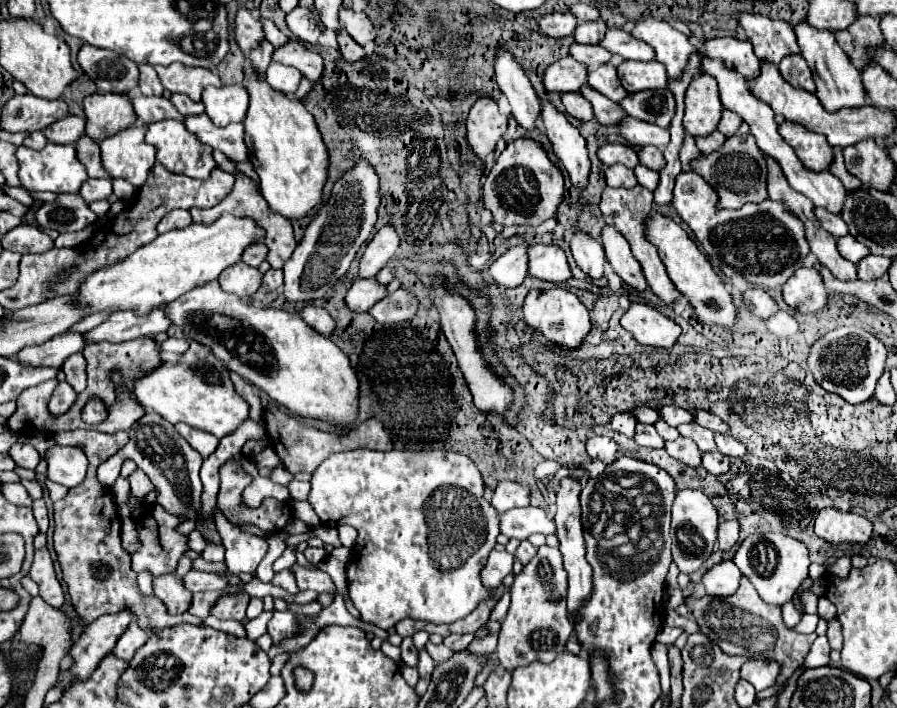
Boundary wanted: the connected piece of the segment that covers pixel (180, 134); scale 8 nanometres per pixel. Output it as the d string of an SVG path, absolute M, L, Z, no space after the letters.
M159 121L159 123L151 123L147 127L145 139L151 145L157 147L157 161L167 171L171 171L171 173L187 175L191 179L207 179L211 175L211 171L215 169L213 149L209 145L201 145L197 141L197 137L193 137L193 133L189 133L181 121Z

